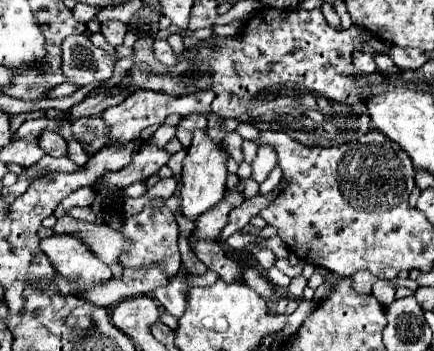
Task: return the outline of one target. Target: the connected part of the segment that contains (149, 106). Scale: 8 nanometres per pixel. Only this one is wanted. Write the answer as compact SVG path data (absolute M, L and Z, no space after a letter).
M138 89L134 91L132 95L128 95L120 105L116 107L108 107L104 113L102 113L102 119L106 121L106 125L110 127L110 137L112 137L112 145L124 145L128 141L140 141L140 131L144 127L150 127L150 125L160 125L168 115L172 113L202 113L206 115L210 111L210 103L214 99L214 93L212 91L198 91L198 93L192 93L192 95L180 95L180 97L174 97L174 95L168 95L168 93L162 93L162 91L150 91L150 89Z

